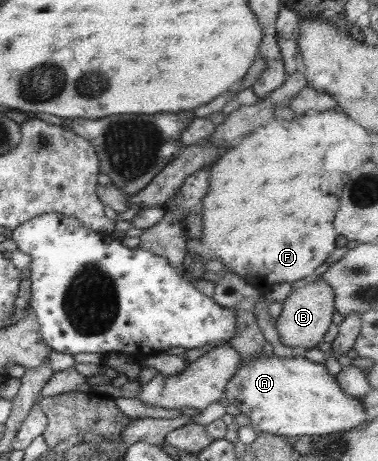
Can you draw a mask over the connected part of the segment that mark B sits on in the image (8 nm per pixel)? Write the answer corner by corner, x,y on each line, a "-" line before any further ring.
315,277
314,281
289,292
289,295
281,302
282,310
274,321
279,341
287,348
293,348
301,352
317,348
322,342
323,334
327,327
331,325
333,307
333,291
321,280
321,277

